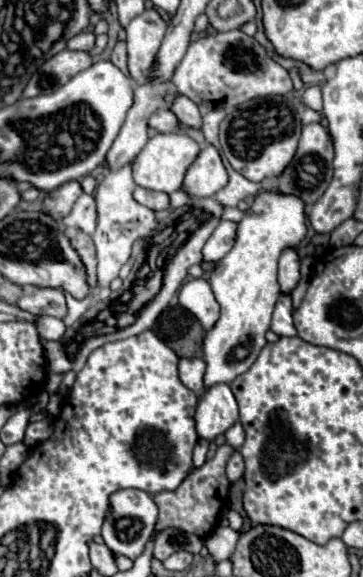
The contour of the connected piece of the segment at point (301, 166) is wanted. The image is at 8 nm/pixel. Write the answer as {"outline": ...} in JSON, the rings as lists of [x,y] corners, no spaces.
{"outline":[[[316,122],[302,128],[298,150],[288,164],[288,168],[278,176],[276,192],[280,194],[292,194],[300,198],[306,206],[312,206],[320,196],[326,192],[330,180],[332,180],[332,160],[334,160],[334,146],[326,134],[326,130]]]}

